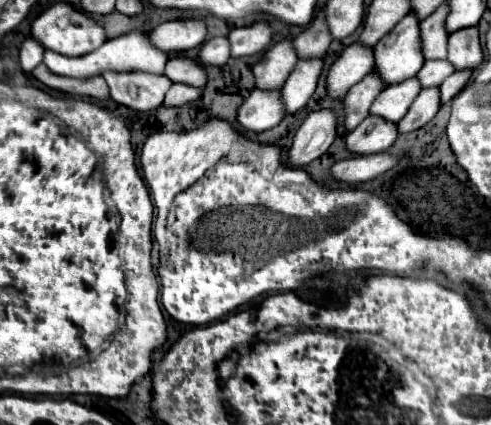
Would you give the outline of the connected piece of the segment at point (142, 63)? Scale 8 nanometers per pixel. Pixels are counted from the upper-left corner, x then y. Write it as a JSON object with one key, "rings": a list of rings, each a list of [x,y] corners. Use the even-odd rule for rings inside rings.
{"rings":[[[129,31],[117,39],[109,39],[109,41],[105,41],[103,47],[99,47],[97,51],[93,51],[85,57],[73,59],[73,57],[63,57],[59,53],[45,51],[45,59],[43,59],[43,63],[49,67],[49,71],[63,75],[63,77],[75,77],[75,79],[91,79],[91,77],[103,75],[107,71],[123,71],[123,73],[143,71],[143,73],[151,73],[151,75],[165,75],[167,61],[169,61],[169,57],[165,53],[161,53],[157,47],[153,47],[149,37],[141,31]]]}

